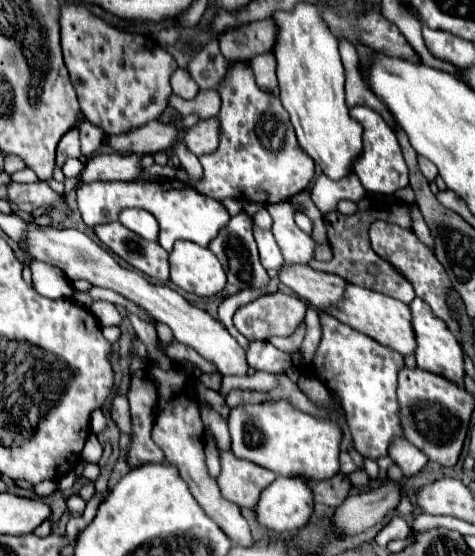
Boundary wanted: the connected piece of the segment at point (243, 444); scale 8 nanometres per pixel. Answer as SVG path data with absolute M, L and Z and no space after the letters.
M282 398L278 402L260 402L260 404L240 404L232 408L230 418L230 436L232 436L232 452L244 460L260 464L262 468L272 470L278 476L300 476L306 480L326 480L332 478L340 470L340 442L342 442L342 428L338 422L330 418L314 418L290 404L290 400Z

